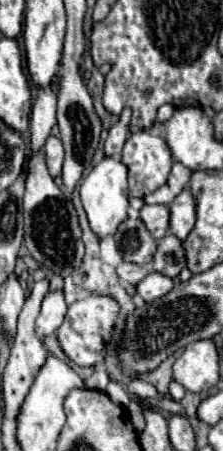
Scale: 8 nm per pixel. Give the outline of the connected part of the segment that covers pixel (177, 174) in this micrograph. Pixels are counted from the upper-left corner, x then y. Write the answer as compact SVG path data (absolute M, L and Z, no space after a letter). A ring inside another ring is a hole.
M175 162L167 182L161 188L157 188L155 192L151 192L149 196L143 198L145 204L171 204L171 200L187 186L189 176L191 176L191 170L187 166Z

